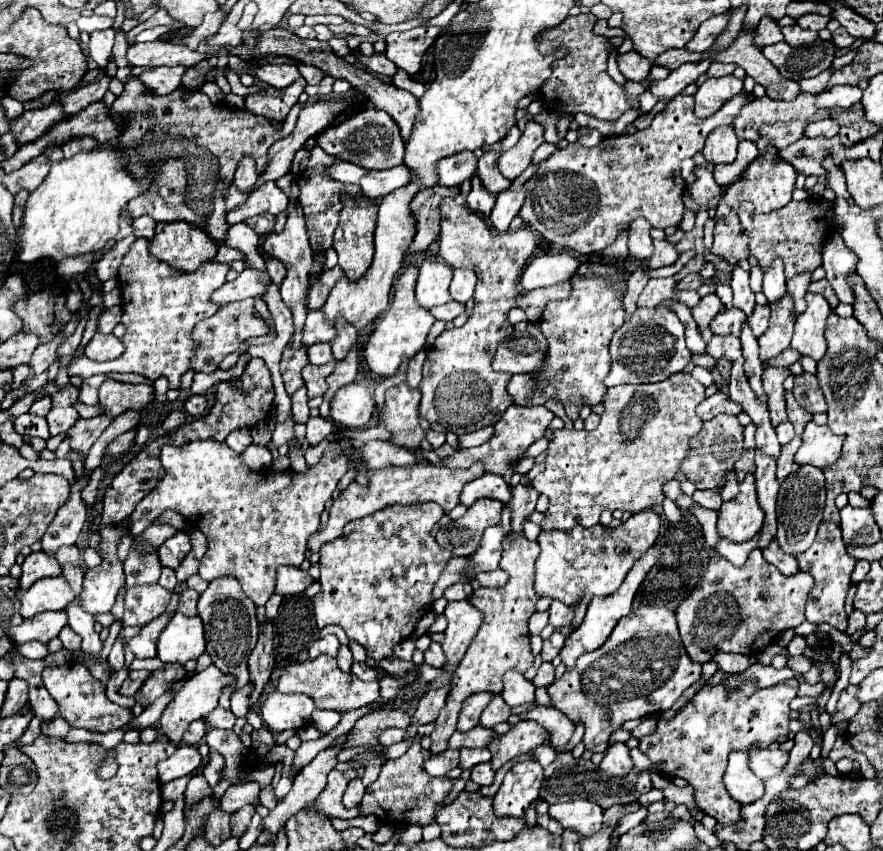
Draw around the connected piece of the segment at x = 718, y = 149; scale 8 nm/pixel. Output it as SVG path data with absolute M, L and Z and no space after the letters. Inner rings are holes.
M719 127L709 135L703 155L711 163L733 163L737 155L737 143L739 139L735 137L733 127Z

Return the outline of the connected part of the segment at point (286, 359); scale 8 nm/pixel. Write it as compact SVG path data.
M287 345L285 351L283 351L283 359L281 359L281 375L283 375L285 389L287 389L289 395L293 395L303 385L301 369L305 365L307 365L307 351L305 351L305 347L295 351L295 349L291 349Z

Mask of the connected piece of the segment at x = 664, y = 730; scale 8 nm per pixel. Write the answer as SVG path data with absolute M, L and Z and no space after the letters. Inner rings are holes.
M787 679L775 687L769 687L751 695L751 697L745 697L741 693L727 693L723 689L723 685L717 685L717 687L703 687L693 699L691 703L681 709L673 719L659 719L657 723L657 729L655 733L643 737L639 741L639 749L651 759L651 765L655 771L659 771L663 777L669 777L669 779L675 779L675 777L681 777L685 779L691 787L693 787L693 795L695 795L695 803L711 817L715 817L719 823L723 825L733 825L741 819L739 815L739 809L741 805L737 801L733 801L729 797L729 793L725 791L725 785L723 785L723 773L725 773L725 767L727 767L727 757L731 751L737 751L737 749L743 749L747 751L751 747L751 743L759 743L761 747L767 747L771 745L773 741L777 741L777 737L781 735L787 735L789 733L789 703L791 699L797 695L797 681L795 679Z

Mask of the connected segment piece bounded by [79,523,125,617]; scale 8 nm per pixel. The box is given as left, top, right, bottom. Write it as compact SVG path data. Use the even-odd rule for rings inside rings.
M111 523L111 525L99 527L99 533L101 533L99 549L103 553L103 563L85 573L85 583L83 583L83 589L79 595L81 609L91 613L93 617L111 611L117 591L125 583L123 563L115 555L117 539L123 535L121 523Z

